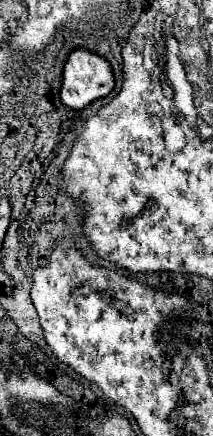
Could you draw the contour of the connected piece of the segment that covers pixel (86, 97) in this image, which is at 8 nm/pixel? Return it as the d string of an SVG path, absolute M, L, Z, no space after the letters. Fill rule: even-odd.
M74 50L64 64L64 80L60 98L72 110L82 110L114 88L110 64L88 50Z

